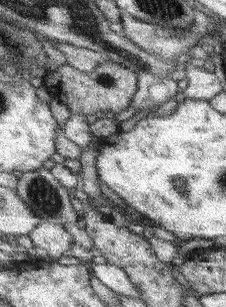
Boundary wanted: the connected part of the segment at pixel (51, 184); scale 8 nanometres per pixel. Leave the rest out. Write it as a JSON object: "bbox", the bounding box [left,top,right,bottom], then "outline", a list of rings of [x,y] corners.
{"bbox":[16,170,81,224],"outline":[[[50,170],[26,172],[18,184],[16,190],[22,200],[42,220],[60,224],[81,222],[70,202],[70,189],[62,186]]]}

